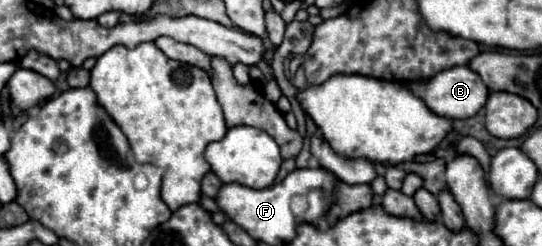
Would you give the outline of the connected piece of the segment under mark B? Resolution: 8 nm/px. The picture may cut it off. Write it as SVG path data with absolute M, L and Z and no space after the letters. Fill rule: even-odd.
M450 67L436 73L428 81L408 81L404 83L404 87L408 87L414 95L418 95L428 105L430 111L448 119L474 117L488 99L488 89L484 87L480 75L476 75L470 67Z

